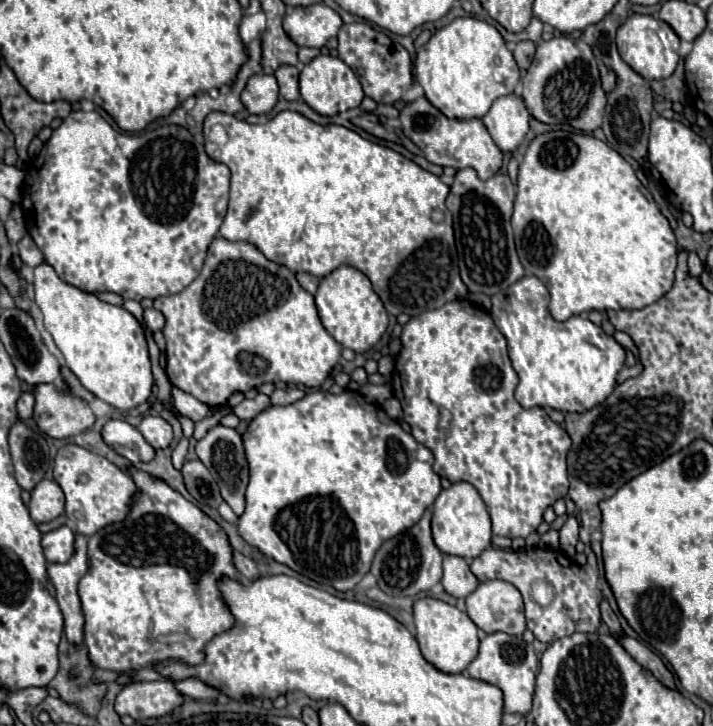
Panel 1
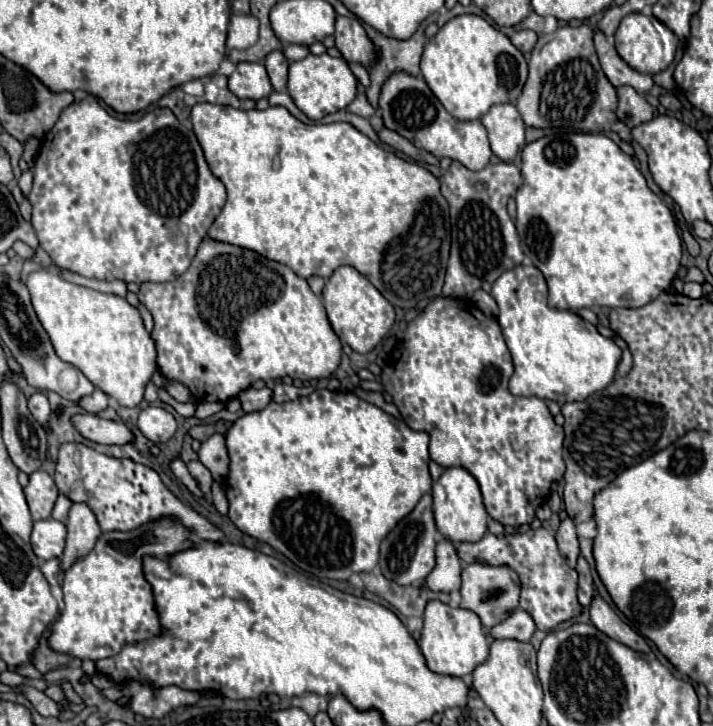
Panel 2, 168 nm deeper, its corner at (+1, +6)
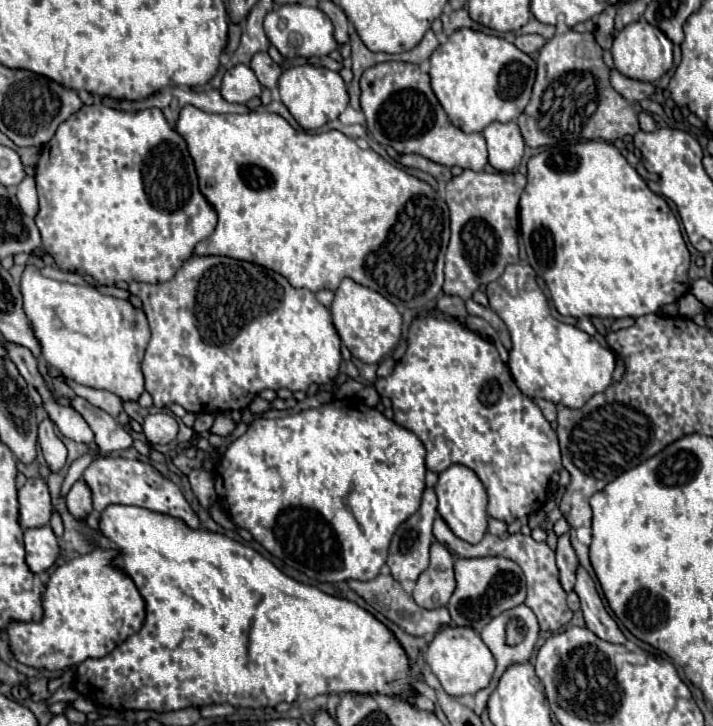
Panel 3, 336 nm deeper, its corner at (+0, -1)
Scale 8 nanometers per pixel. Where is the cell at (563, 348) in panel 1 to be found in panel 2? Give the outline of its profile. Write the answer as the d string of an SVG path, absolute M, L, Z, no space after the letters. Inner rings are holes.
M516 266L514 270L504 272L492 284L492 298L496 300L500 314L498 322L504 332L504 340L512 352L514 360L514 376L510 378L510 392L514 396L536 396L542 400L554 402L574 402L586 400L598 390L604 390L616 376L616 368L622 356L622 350L616 346L614 340L604 338L596 326L592 330L588 324L570 310L552 310L548 308L548 288L542 272L536 266Z

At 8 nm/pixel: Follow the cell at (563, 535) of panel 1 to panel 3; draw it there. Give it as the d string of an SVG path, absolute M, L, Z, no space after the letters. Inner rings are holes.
M561 535L557 543L557 569L559 569L559 583L561 587L571 593L575 585L575 569L577 569L577 555L569 543L569 535Z

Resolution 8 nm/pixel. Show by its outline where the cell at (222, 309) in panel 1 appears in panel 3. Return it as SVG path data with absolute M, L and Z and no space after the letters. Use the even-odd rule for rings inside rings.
M193 255L181 265L181 269L175 273L175 277L171 281L155 283L155 285L133 281L133 283L129 283L129 293L137 295L143 301L143 311L149 319L151 341L149 341L149 347L147 347L145 357L143 357L143 375L145 375L145 391L153 397L153 405L159 407L159 409L169 407L171 403L179 403L189 413L241 411L241 409L247 409L249 403L255 399L255 395L263 389L307 391L307 387L311 383L329 383L337 377L339 363L341 363L341 351L339 351L341 339L339 339L339 335L333 327L329 309L325 309L309 289L291 287L289 281L283 275L275 273L275 271L269 271L265 267L259 267L259 265L253 265L253 263L247 263L247 261L229 259L229 257L199 257L199 255Z

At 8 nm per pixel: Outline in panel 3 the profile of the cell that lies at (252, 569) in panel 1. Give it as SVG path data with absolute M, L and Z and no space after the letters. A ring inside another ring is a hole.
M101 457L101 459L95 459L85 469L83 481L93 491L93 521L87 521L85 525L89 529L93 529L97 533L97 537L99 537L97 523L99 523L99 517L101 517L101 511L111 503L145 507L145 509L151 509L151 511L157 511L157 513L181 517L189 527L199 527L199 519L197 519L195 511L191 509L191 505L187 503L187 499L183 497L181 489L173 481L163 477L149 463L137 461L137 459L123 459L123 457Z

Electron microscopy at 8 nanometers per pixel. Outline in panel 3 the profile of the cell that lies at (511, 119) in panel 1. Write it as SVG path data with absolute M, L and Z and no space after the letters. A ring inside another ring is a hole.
M491 123L483 131L483 137L487 141L491 167L497 171L515 171L525 151L525 143L517 123Z

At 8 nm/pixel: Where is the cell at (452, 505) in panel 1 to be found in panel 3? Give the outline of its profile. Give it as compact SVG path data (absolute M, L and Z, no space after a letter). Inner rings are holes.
M451 465L439 473L435 493L439 499L439 515L447 521L451 531L467 543L479 543L487 533L487 493L477 473L465 465Z

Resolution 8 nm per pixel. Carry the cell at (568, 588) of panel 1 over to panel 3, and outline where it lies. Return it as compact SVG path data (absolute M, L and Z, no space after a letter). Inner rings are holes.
M437 517L435 523L433 523L433 535L455 559L491 555L491 557L507 557L507 559L515 561L523 569L523 573L527 577L527 599L525 599L525 605L533 609L533 613L539 619L539 627L543 631L559 631L561 627L565 627L571 621L573 613L571 613L571 609L565 603L567 601L567 593L559 585L559 577L557 577L555 551L551 551L547 547L547 543L537 543L531 535L521 535L521 533L515 533L515 535L509 535L509 537L497 537L497 535L487 533L477 545L471 545L471 543L465 543L463 539L459 539L457 535L453 535L453 531L449 531L447 523L441 517Z

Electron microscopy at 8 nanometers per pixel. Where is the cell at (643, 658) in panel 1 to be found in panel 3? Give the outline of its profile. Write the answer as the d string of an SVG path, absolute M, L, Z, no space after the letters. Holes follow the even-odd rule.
M579 565L577 567L577 581L575 581L575 593L579 595L581 601L581 611L585 617L587 627L601 639L609 643L625 643L625 635L619 631L611 615L605 611L603 601L595 589L593 579L589 573Z

